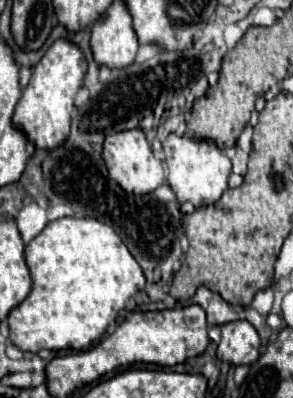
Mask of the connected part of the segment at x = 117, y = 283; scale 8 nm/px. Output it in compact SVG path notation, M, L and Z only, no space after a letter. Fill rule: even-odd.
M59 218L25 246L33 278L29 296L9 312L9 338L23 350L83 350L97 342L123 310L125 302L145 288L145 276L117 232L95 218Z

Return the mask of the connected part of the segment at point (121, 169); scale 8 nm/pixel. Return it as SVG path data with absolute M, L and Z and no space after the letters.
M139 128L123 130L123 132L107 136L105 144L103 144L103 160L105 160L109 178L117 182L125 192L149 194L159 184L165 182L163 164L161 164L161 160L157 160L153 156L151 146L149 146L149 142L145 138L145 132L139 130Z

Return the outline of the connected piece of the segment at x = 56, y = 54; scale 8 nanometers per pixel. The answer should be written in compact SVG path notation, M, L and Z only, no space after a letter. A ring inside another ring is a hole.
M63 38L55 40L45 52L45 56L37 62L31 80L23 90L23 96L19 98L13 114L13 124L21 128L37 148L57 148L67 138L75 96L83 84L85 74L87 60L83 50Z

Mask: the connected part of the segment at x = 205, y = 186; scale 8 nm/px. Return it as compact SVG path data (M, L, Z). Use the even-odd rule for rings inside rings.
M169 134L163 142L163 150L167 154L167 182L177 194L177 200L191 202L193 206L209 206L215 204L221 194L227 190L227 180L231 174L231 160L219 150L215 144L205 140L189 140L177 134Z

